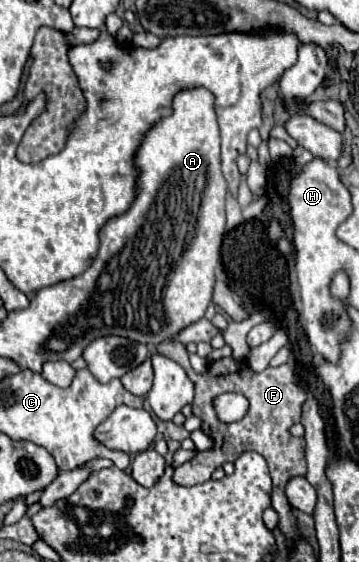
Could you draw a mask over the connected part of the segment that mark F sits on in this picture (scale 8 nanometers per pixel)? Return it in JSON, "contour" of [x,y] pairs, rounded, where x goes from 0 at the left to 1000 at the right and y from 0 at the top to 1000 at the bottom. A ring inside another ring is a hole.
{"contour":[[[493,605],[448,609],[437,616],[437,626],[476,637],[476,641],[487,641],[493,648],[504,648],[510,658],[521,662],[521,669],[532,673],[532,680],[543,683],[538,737],[565,747],[560,765],[593,783],[588,801],[554,804],[538,819],[526,819],[515,826],[504,826],[499,833],[487,833],[482,858],[504,861],[504,865],[538,865],[538,861],[577,858],[588,851],[593,836],[604,829],[621,829],[621,822],[649,822],[660,811],[671,811],[688,801],[721,804],[749,826],[758,854],[755,891],[758,902],[777,915],[777,936],[799,954],[822,954],[822,943],[816,943],[822,925],[816,925],[799,883],[788,875],[805,851],[844,847],[855,840],[855,833],[850,833],[850,783],[822,779],[805,769],[805,758],[816,758],[816,754],[827,754],[838,747],[838,726],[844,726],[844,719],[855,712],[855,698],[827,676],[822,648],[805,644],[794,651],[744,655],[727,665],[705,665],[688,655],[682,644],[649,644],[643,637],[616,637],[604,644],[588,644],[582,662],[571,669],[560,669],[560,665],[538,662],[532,648],[526,648],[526,630],[521,630],[521,623],[515,623],[515,616],[504,609],[493,609]],[[627,698],[660,698],[660,701],[677,701],[694,712],[694,730],[688,730],[682,744],[671,744],[666,751],[627,754],[599,737],[593,712],[610,701],[627,701]]]}

